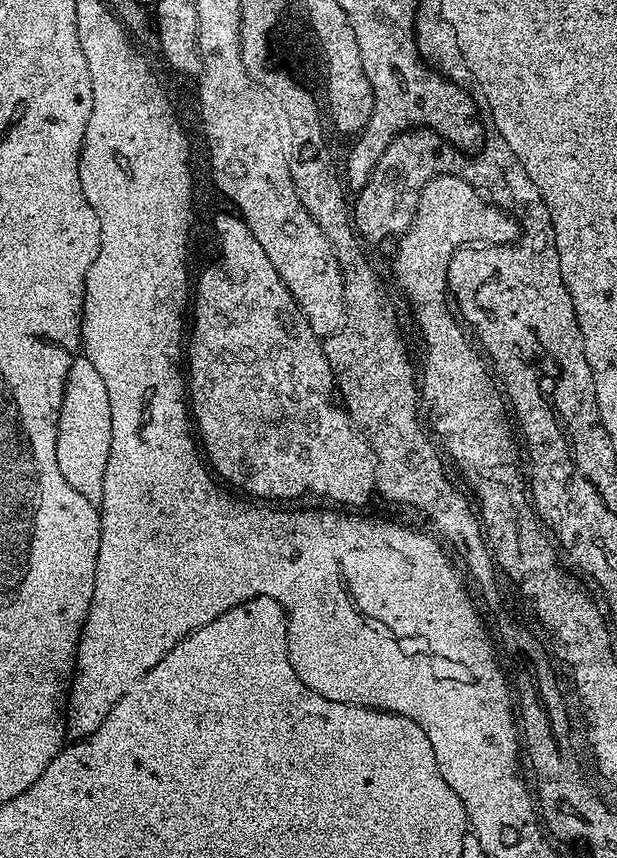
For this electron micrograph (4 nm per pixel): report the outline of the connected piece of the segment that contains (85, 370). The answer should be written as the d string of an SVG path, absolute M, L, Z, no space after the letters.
M80 354L72 361L72 369L68 372L68 381L64 387L62 410L58 418L58 438L56 453L58 454L58 470L62 470L62 478L82 494L91 504L99 506L102 502L102 482L106 478L106 462L110 462L110 394L106 394L106 386L102 386L102 374L94 367L88 357Z

